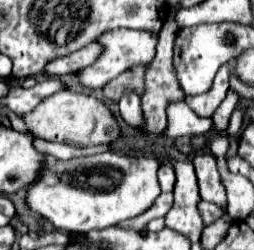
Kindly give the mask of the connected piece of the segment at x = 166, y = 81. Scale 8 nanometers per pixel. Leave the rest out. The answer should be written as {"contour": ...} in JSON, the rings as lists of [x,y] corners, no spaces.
{"contour":[[[167,20],[159,32],[159,42],[157,42],[157,54],[153,58],[153,62],[149,64],[147,68],[147,74],[145,74],[145,94],[143,94],[143,112],[145,112],[145,118],[147,118],[147,128],[149,132],[143,132],[145,136],[161,136],[165,126],[167,126],[167,114],[165,114],[165,106],[167,102],[171,100],[183,100],[183,90],[179,86],[179,80],[177,80],[177,74],[175,74],[175,66],[173,66],[173,42],[175,42],[175,36],[179,32],[179,26],[175,20]]]}

